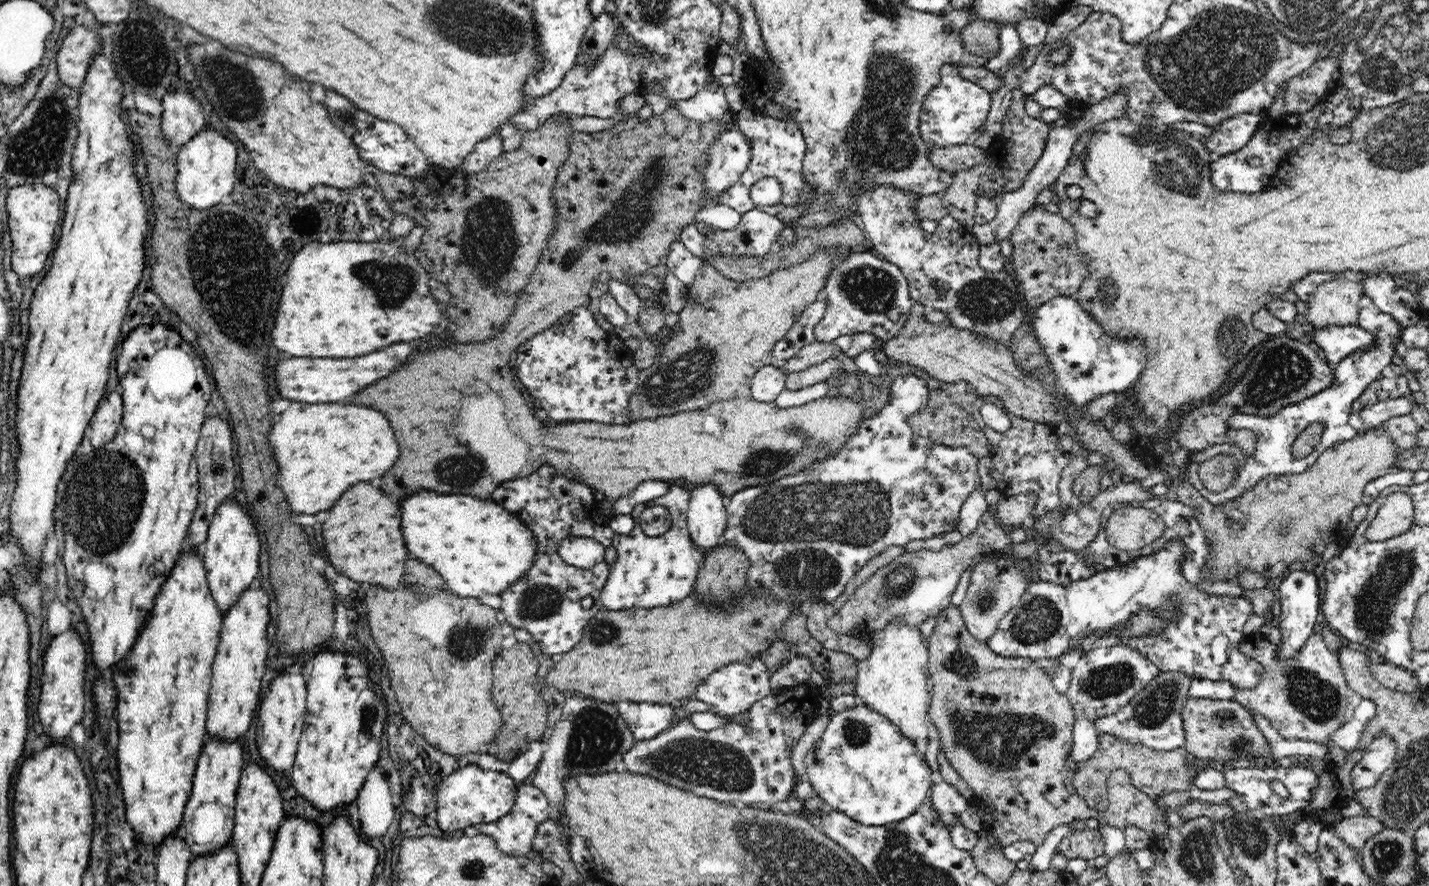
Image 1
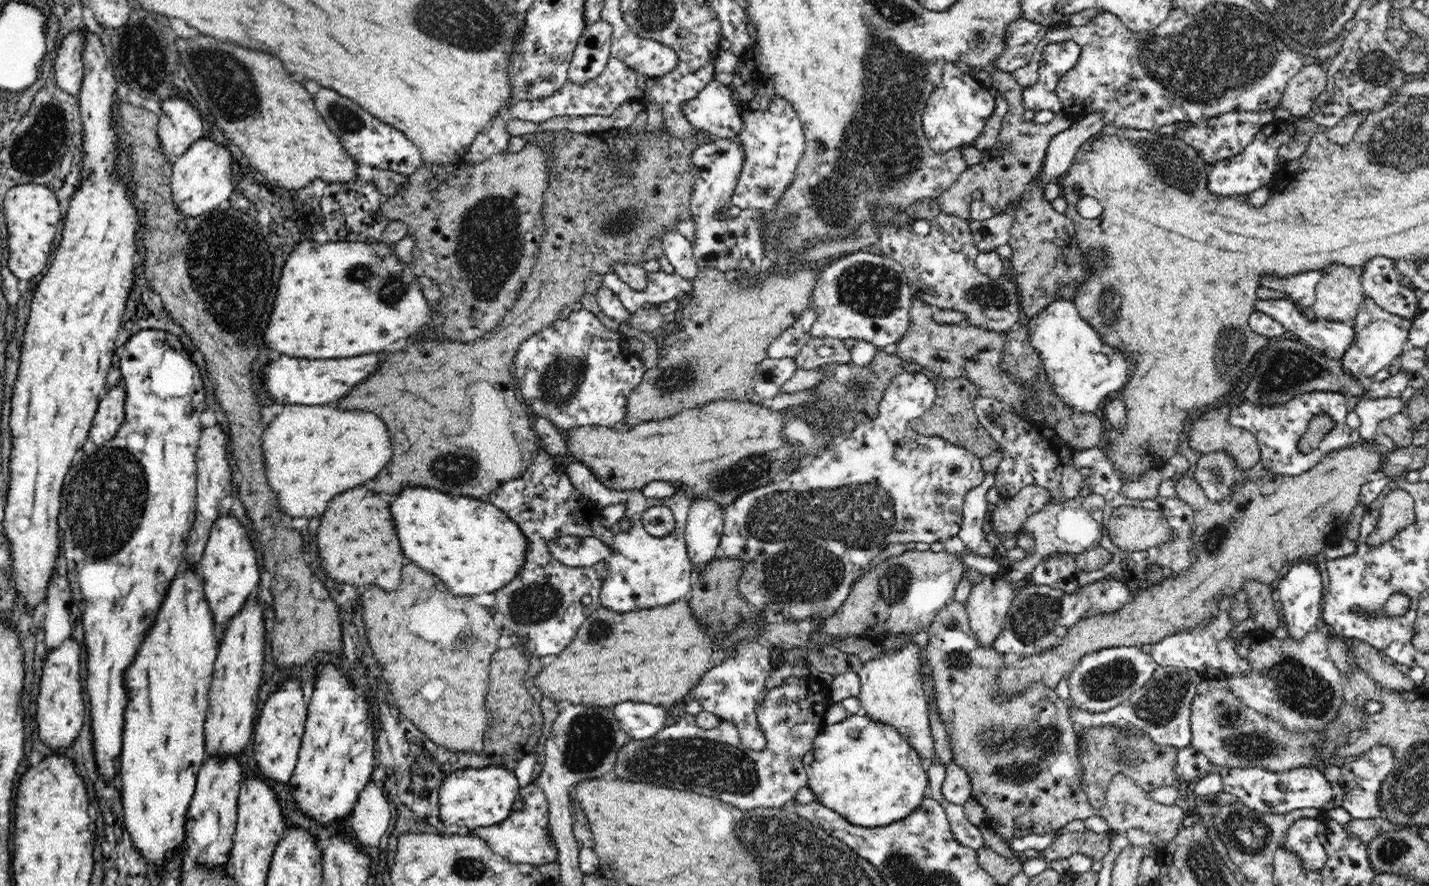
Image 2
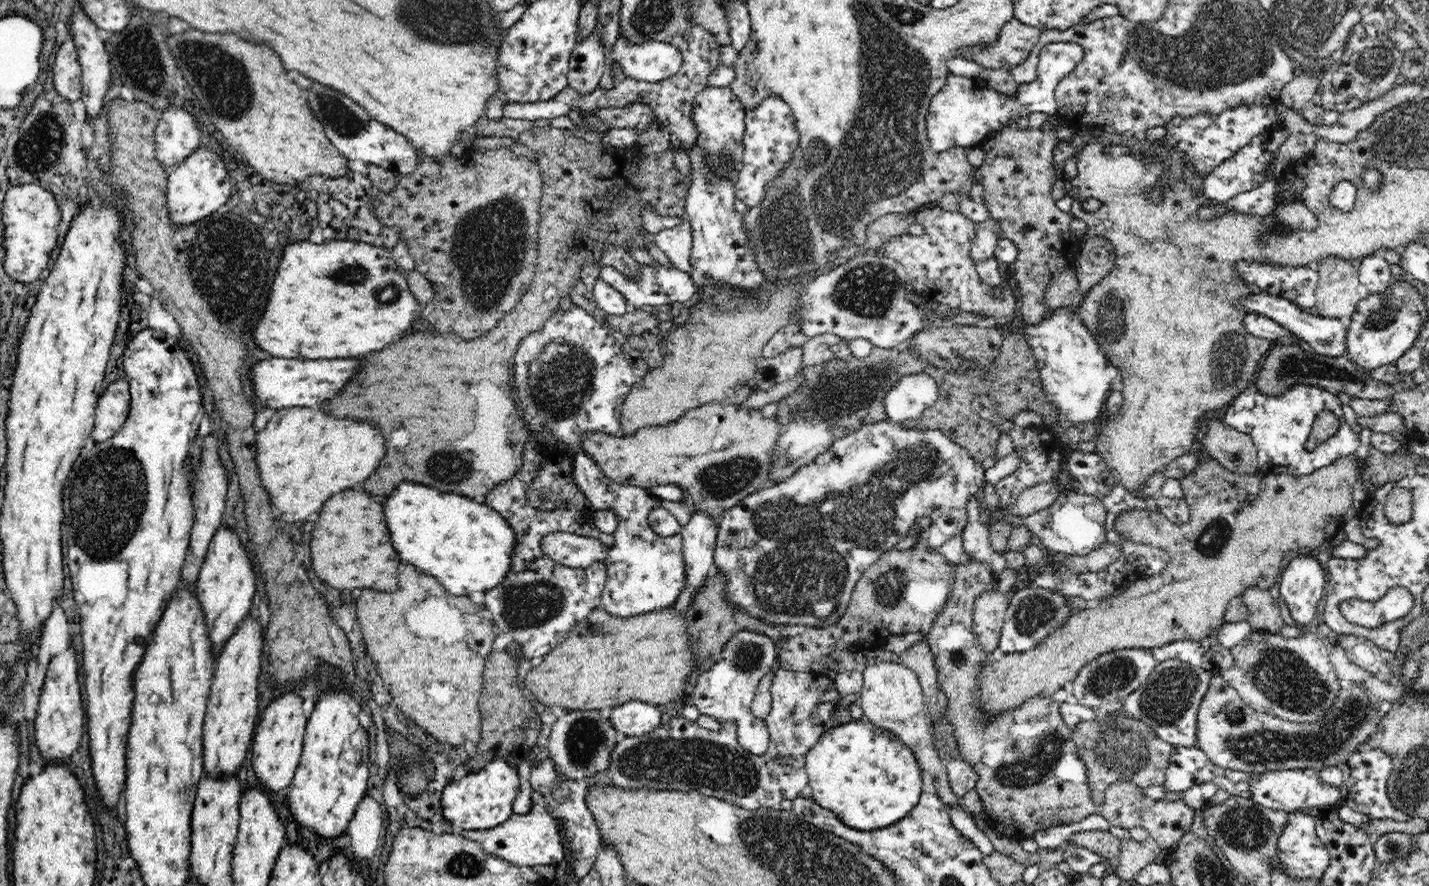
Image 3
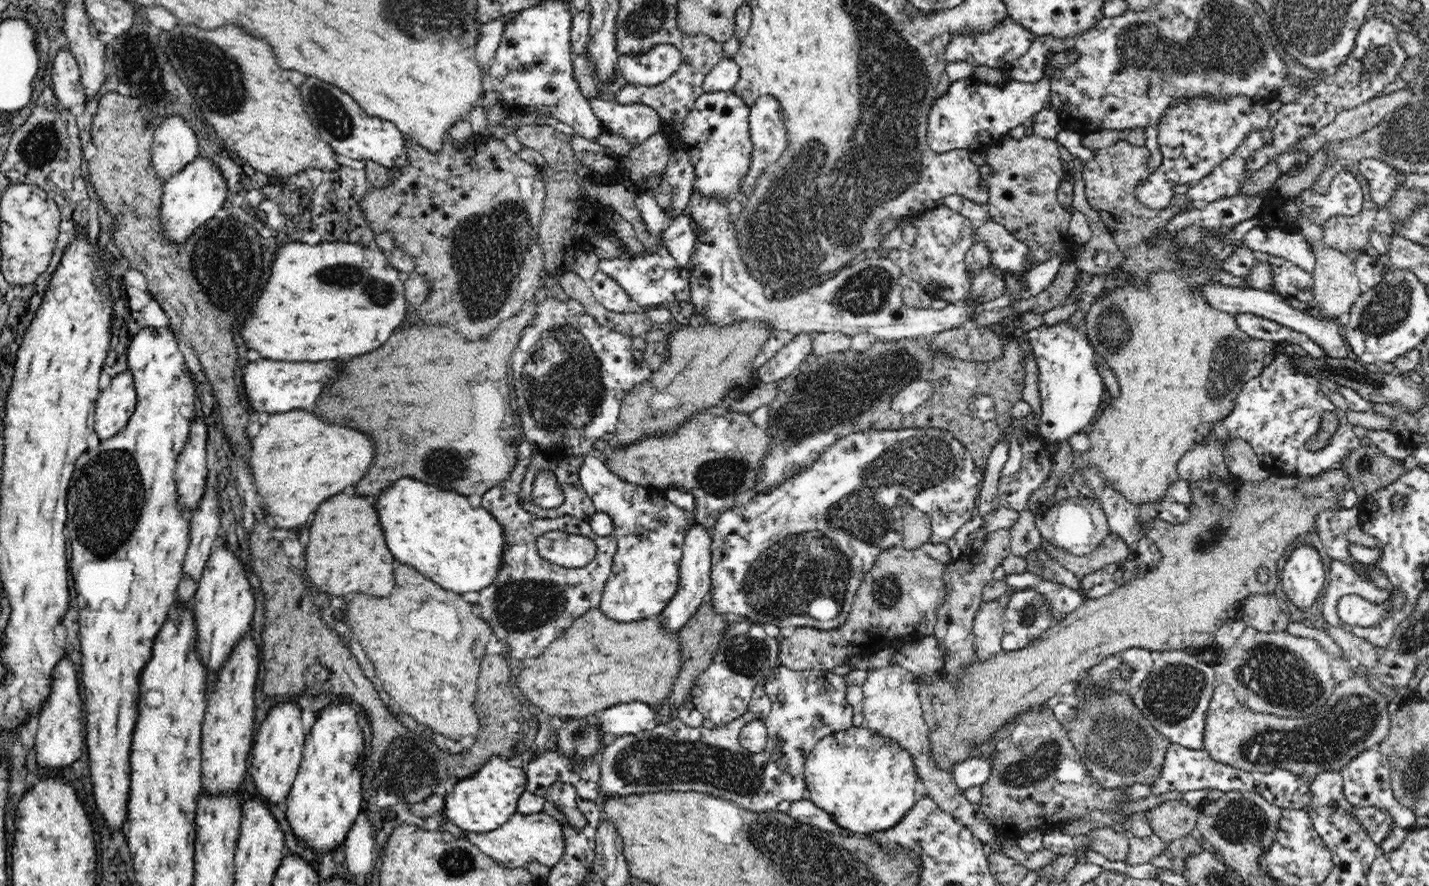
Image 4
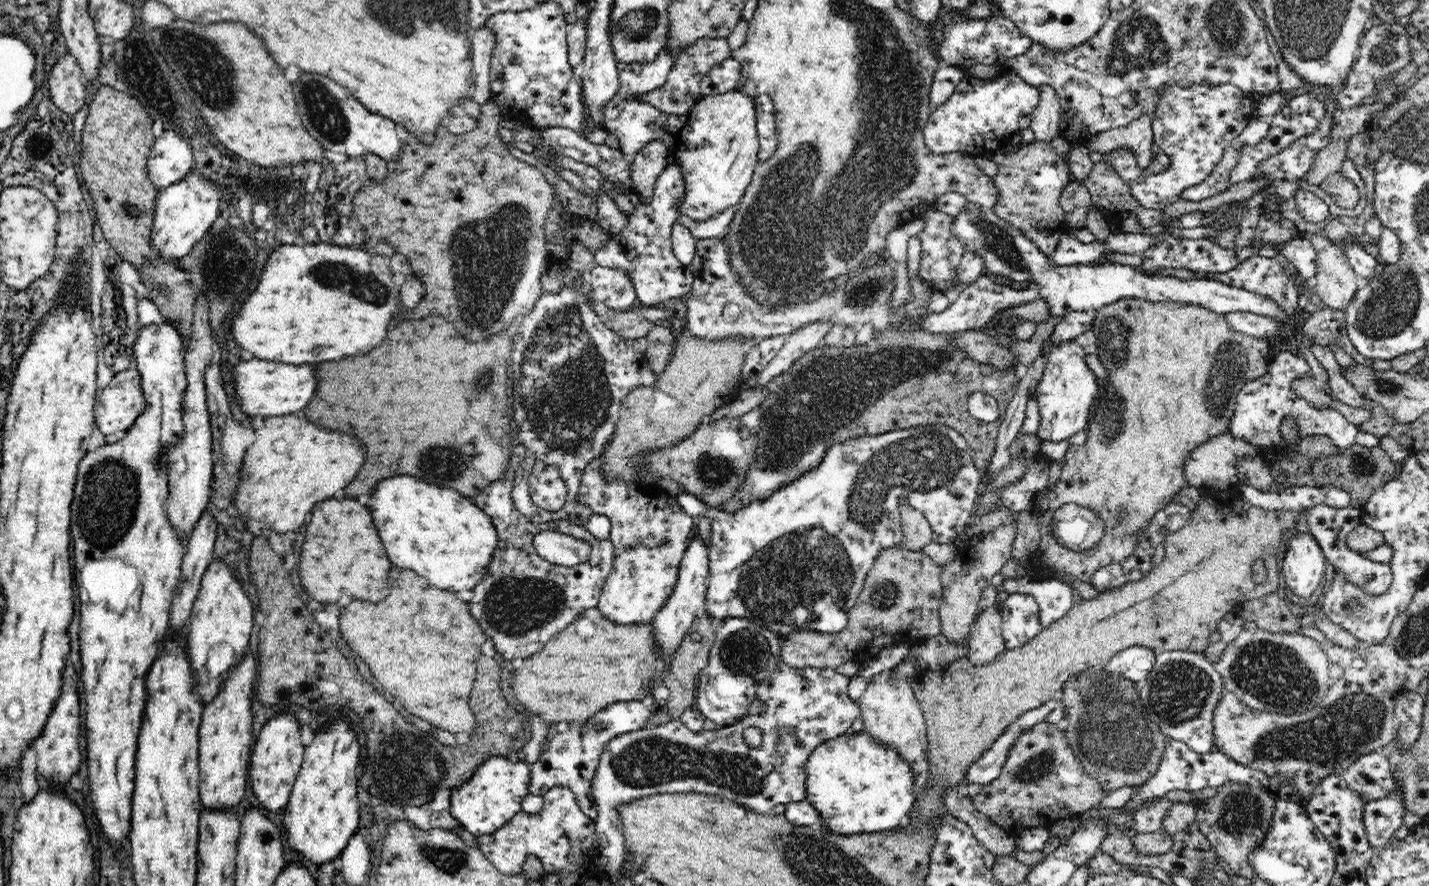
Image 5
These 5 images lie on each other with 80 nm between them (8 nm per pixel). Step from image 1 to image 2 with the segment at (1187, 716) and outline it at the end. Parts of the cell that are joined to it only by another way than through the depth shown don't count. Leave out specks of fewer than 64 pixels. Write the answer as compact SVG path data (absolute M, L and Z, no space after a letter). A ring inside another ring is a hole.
M1207 679L1208 688L1204 694L1196 695L1191 706L1191 747L1203 754L1210 762L1232 768L1262 768L1282 772L1298 768L1312 762L1316 752L1310 744L1328 738L1324 760L1334 754L1336 746L1344 744L1348 732L1358 730L1364 722L1362 706L1352 708L1350 704L1340 704L1336 718L1330 720L1322 729L1288 729L1279 721L1248 708L1231 691L1227 679ZM1332 752L1332 754L1330 754Z

